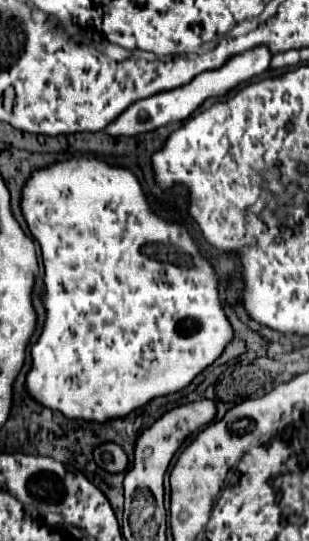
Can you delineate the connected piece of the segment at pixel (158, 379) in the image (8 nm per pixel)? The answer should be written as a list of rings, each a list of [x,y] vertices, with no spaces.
[[[70,157],[70,160],[53,162],[45,168],[37,168],[31,172],[31,176],[27,178],[27,182],[21,190],[19,206],[21,206],[23,218],[33,234],[33,238],[41,244],[43,266],[45,266],[43,294],[41,294],[43,306],[45,306],[45,322],[43,322],[43,330],[41,330],[37,342],[31,346],[33,362],[31,362],[31,370],[25,376],[25,388],[37,404],[49,408],[49,410],[57,410],[69,420],[85,420],[85,422],[105,424],[115,418],[125,418],[133,410],[149,404],[153,398],[169,396],[169,394],[175,394],[175,392],[181,392],[183,388],[187,388],[195,380],[195,376],[199,376],[207,366],[211,366],[225,352],[225,348],[233,342],[235,332],[233,332],[231,322],[227,320],[227,314],[225,314],[221,298],[219,298],[219,276],[217,276],[215,268],[201,254],[201,248],[195,244],[195,240],[191,238],[189,230],[183,224],[167,220],[151,208],[151,204],[141,188],[141,182],[129,168],[107,164],[97,158]]]

